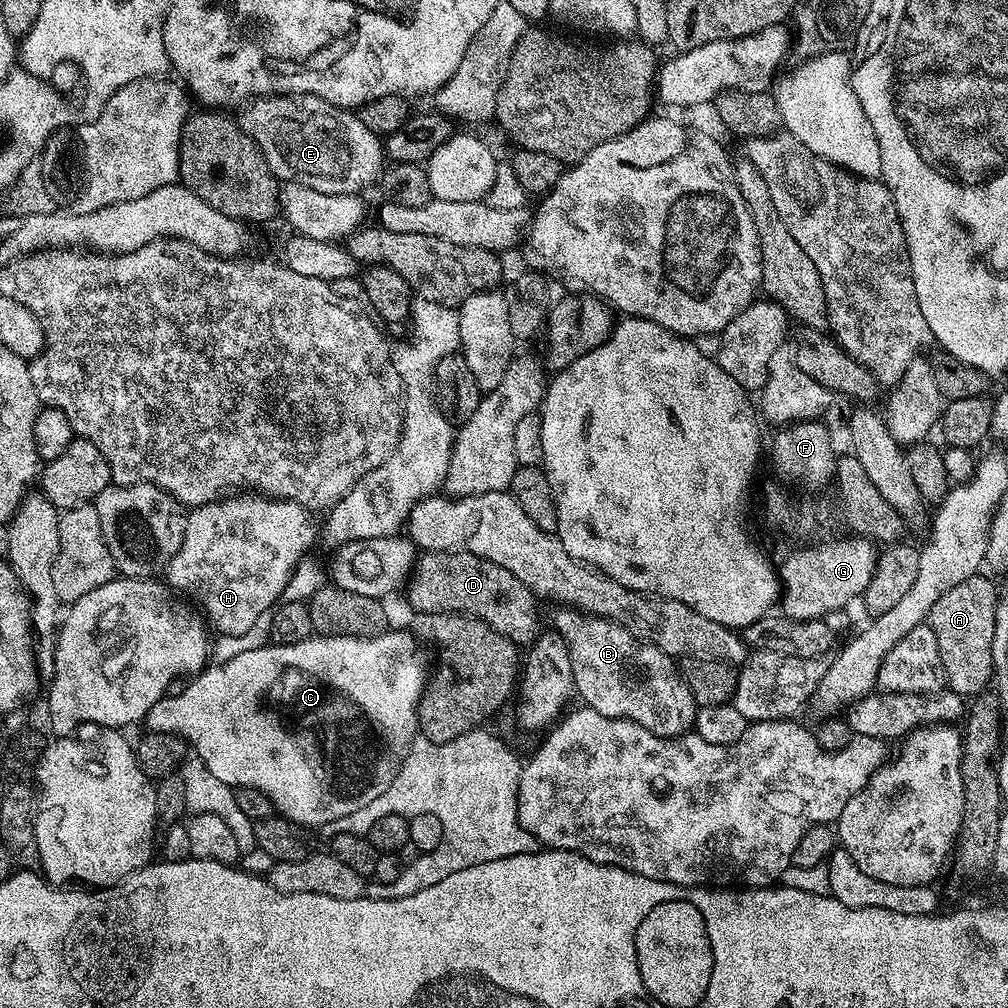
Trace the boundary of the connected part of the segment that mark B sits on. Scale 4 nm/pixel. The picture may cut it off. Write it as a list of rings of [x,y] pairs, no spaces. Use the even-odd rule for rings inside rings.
[[[567,606],[555,610],[553,629],[566,642],[574,670],[574,692],[587,707],[610,718],[638,722],[659,736],[675,738],[693,731],[698,706],[673,657],[630,635],[613,620]]]

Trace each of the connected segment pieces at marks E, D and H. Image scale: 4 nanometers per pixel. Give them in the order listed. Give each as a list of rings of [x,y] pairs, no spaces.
[[[290,94],[289,96],[261,96],[253,99],[251,102],[243,105],[244,113],[238,116],[238,123],[243,132],[247,132],[248,137],[255,142],[258,150],[262,150],[262,154],[266,158],[266,162],[270,166],[273,175],[278,181],[290,184],[301,184],[302,186],[310,186],[310,190],[322,190],[322,194],[353,194],[363,193],[363,188],[368,188],[377,183],[380,179],[381,172],[386,167],[386,157],[384,155],[384,145],[381,137],[375,136],[370,130],[366,130],[366,126],[362,126],[359,115],[355,111],[347,108],[339,108],[330,102],[326,102],[322,98],[318,98],[314,94]]]
[[[424,552],[408,578],[408,604],[416,614],[446,612],[486,622],[518,646],[531,646],[541,635],[537,597],[510,570],[469,552]]]
[[[228,494],[203,504],[201,508],[193,508],[187,513],[182,546],[168,563],[166,583],[191,601],[213,629],[216,627],[228,636],[244,636],[260,619],[263,621],[269,609],[280,600],[286,582],[290,582],[297,568],[301,567],[304,552],[311,550],[319,532],[321,535],[321,525],[319,528],[312,516],[315,515],[309,509],[293,500],[277,500],[263,494]]]

